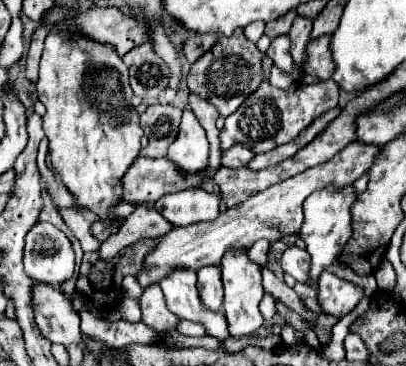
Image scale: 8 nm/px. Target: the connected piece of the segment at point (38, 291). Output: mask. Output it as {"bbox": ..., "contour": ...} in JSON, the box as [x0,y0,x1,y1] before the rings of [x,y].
{"bbox":[31,283,83,347],"contour":[[[33,283],[31,299],[49,299],[37,307],[33,315],[35,325],[45,339],[63,343],[65,347],[71,343],[83,343],[83,335],[79,331],[79,313],[73,309],[69,297],[47,283]]]}

